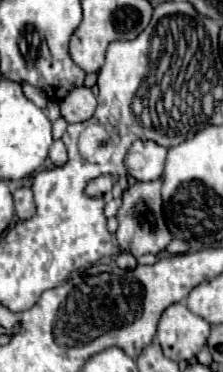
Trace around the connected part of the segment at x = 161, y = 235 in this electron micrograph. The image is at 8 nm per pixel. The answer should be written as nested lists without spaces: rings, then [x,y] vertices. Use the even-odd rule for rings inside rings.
[[[156,179],[156,181],[148,181],[148,183],[134,183],[132,187],[128,187],[122,193],[122,207],[116,215],[118,217],[116,239],[120,243],[120,249],[134,257],[140,257],[146,253],[158,255],[172,241],[172,235],[168,231],[168,225],[166,225],[166,219],[162,213],[160,187],[162,187],[162,179]]]

